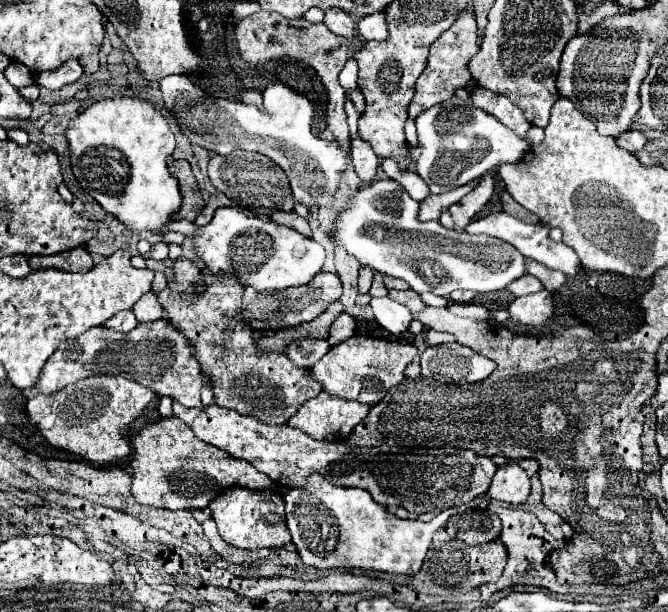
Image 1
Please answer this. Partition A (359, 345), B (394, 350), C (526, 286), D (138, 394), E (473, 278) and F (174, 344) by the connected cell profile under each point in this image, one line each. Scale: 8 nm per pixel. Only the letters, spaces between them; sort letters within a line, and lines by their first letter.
A B
C
D
E
F

